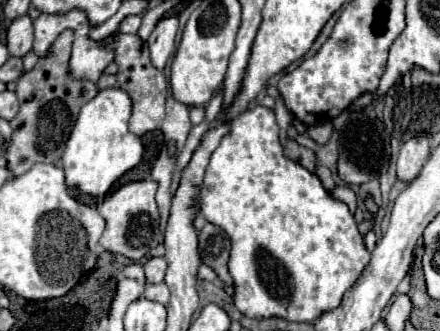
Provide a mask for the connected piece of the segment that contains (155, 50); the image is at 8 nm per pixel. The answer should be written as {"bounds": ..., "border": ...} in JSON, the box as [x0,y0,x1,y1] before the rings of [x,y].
{"bounds":[148,17,178,71],"border":[[[166,17],[166,19],[158,21],[156,29],[148,37],[152,65],[160,71],[166,67],[166,61],[174,51],[176,31],[178,31],[178,19],[176,17]]]}

